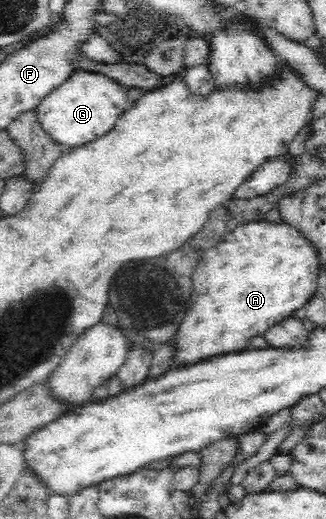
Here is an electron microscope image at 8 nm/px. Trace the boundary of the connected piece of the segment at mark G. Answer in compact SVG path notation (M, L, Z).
M73 71L66 81L38 102L33 112L47 137L67 150L106 135L120 115L130 109L126 95L125 88L105 75Z

